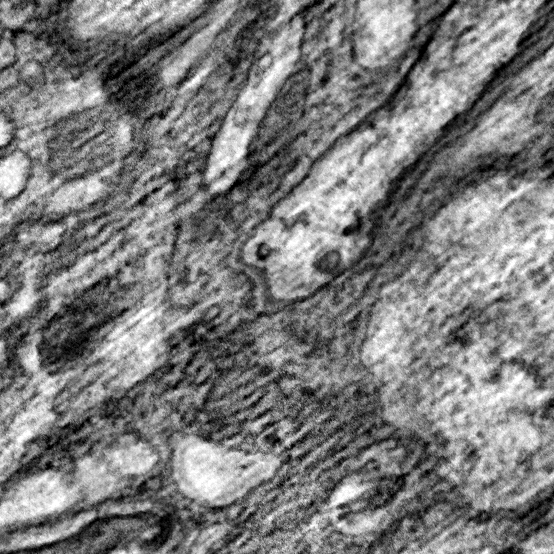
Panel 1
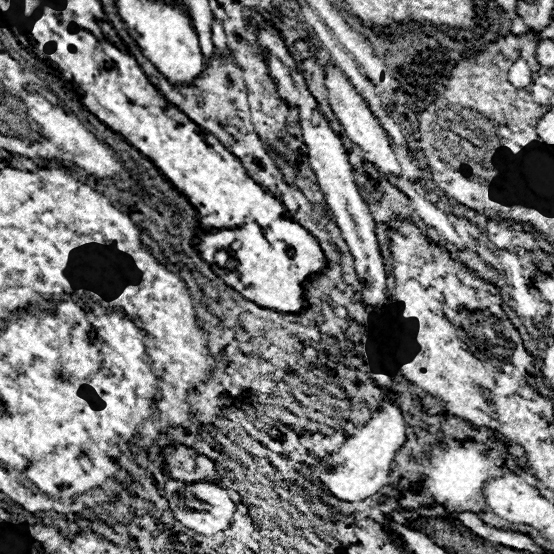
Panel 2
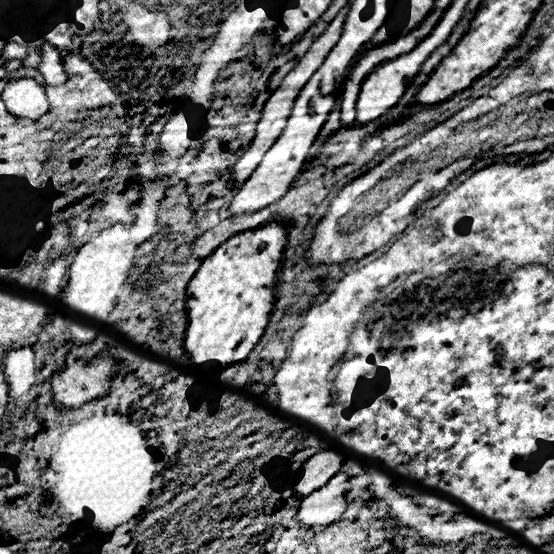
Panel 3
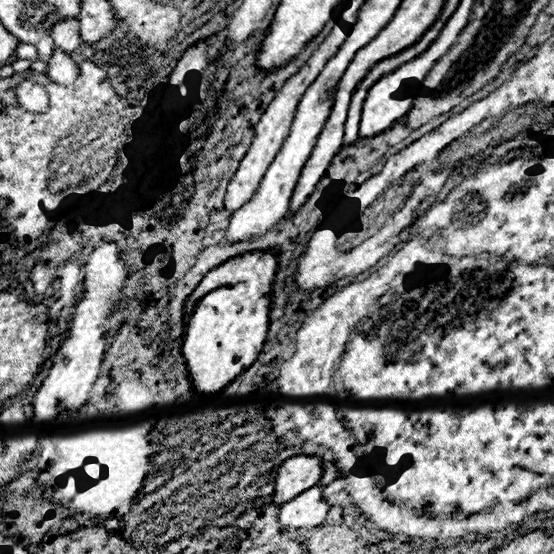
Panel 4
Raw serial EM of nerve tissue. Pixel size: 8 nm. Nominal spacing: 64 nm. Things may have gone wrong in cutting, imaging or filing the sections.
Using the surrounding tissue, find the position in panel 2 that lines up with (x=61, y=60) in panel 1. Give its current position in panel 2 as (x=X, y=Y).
(x=492, y=60)

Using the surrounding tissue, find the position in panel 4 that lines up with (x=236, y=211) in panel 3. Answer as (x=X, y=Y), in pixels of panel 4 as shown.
(x=241, y=226)

